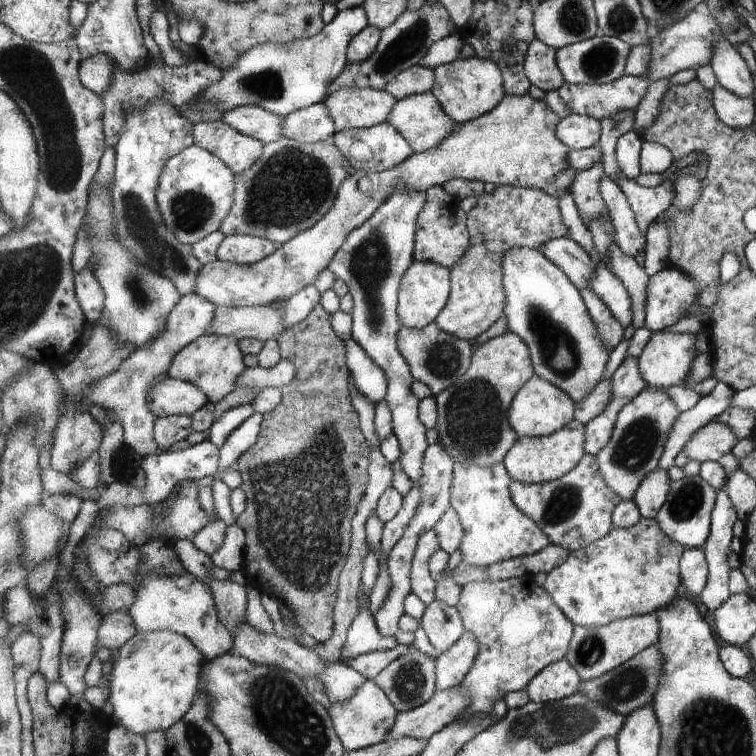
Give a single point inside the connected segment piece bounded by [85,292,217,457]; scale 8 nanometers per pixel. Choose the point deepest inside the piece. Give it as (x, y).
(125, 392)

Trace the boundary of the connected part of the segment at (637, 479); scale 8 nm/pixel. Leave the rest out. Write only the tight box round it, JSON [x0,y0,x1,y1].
[598,386,681,501]

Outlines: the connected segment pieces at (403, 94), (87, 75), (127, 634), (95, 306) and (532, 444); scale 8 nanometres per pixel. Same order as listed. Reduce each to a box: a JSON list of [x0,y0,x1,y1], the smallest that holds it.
[[386,64,435,101],[80,53,118,97],[98,611,139,651],[75,268,105,323],[503,418,586,484]]

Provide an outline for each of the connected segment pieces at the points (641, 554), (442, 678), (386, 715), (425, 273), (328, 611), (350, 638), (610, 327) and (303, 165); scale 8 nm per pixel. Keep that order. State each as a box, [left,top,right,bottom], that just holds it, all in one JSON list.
[[543,517,685,627],[436,631,480,690],[329,680,399,753],[398,261,452,329],[234,304,370,643],[343,603,399,658],[580,289,625,352],[220,136,358,245]]

